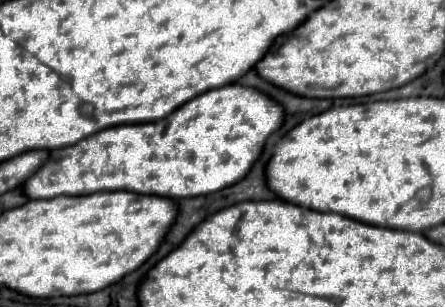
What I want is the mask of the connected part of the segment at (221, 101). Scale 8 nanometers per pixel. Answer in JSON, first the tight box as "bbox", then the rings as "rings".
{"bbox":[23,85,283,199],"rings":[[[225,85],[205,91],[181,105],[169,117],[141,125],[117,125],[103,129],[77,145],[49,151],[47,161],[23,183],[23,195],[29,199],[49,199],[59,195],[89,195],[99,191],[131,191],[139,195],[157,195],[167,199],[185,199],[209,195],[241,181],[253,161],[261,155],[265,139],[283,123],[283,107],[251,87]]]}

